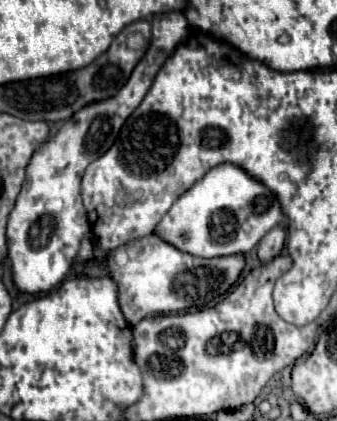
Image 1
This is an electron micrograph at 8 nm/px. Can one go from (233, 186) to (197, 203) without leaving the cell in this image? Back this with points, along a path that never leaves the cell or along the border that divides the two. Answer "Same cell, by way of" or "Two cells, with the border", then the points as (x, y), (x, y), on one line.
Same cell, by way of (220, 181)

